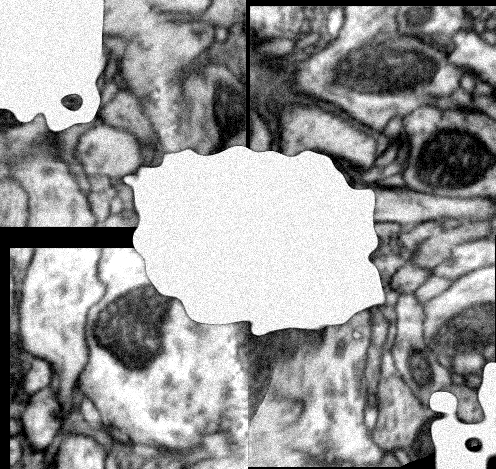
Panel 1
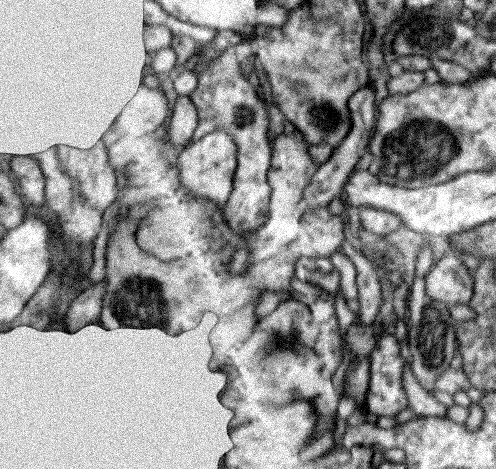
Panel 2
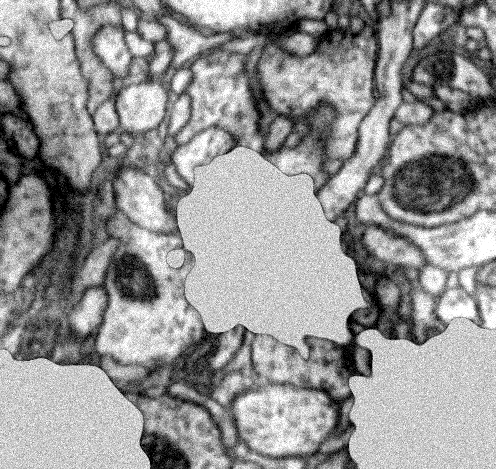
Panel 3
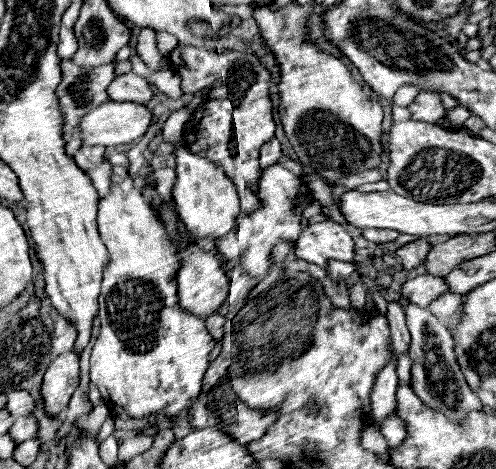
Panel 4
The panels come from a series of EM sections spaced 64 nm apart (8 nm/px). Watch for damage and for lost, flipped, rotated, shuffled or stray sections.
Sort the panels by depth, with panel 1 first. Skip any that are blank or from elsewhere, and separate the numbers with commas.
1, 4, 2, 3

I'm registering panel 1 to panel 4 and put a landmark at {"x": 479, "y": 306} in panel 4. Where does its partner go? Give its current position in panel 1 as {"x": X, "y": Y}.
{"x": 470, "y": 292}

